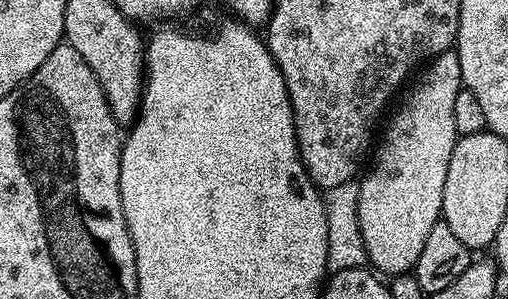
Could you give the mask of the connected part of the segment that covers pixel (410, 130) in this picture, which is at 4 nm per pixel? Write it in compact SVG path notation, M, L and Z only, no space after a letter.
M456 52L439 54L420 73L421 78L412 82L413 90L400 98L401 106L392 110L393 118L385 129L385 138L382 141L380 138L376 146L373 166L371 161L369 174L367 169L359 181L359 229L363 231L363 247L368 264L381 275L416 270L431 227L442 220L443 183L447 183L447 166L451 164L451 151L455 151L458 139L455 95L459 95L463 86Z

